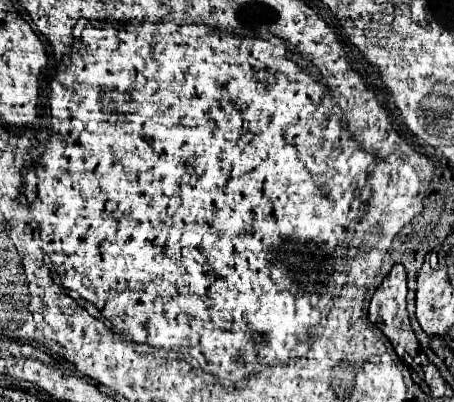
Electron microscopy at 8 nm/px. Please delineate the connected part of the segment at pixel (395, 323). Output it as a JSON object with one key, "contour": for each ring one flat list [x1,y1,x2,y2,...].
{"contour":[[396,264,374,292,368,318,378,326,394,346,400,346,400,322,410,322,406,312,406,272]]}

